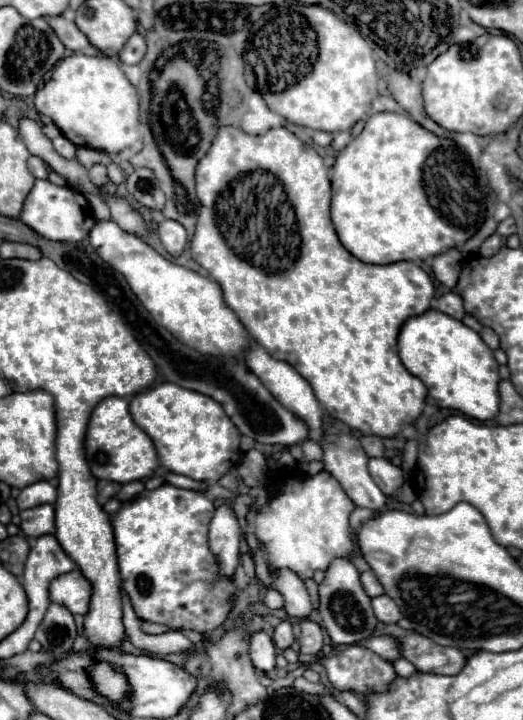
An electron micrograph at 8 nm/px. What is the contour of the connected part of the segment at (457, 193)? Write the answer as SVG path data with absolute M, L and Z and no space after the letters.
M379 112L379 114L373 114L363 132L353 138L337 156L335 160L335 166L333 166L333 172L331 172L331 184L333 184L333 202L331 202L331 218L333 218L333 224L335 224L335 230L337 230L337 236L341 240L341 244L355 256L359 258L361 262L367 262L367 264L393 264L393 262L399 262L399 260L425 260L425 258L431 258L431 256L437 256L441 252L447 252L449 248L455 248L463 242L467 242L481 226L481 222L485 220L487 212L485 212L485 200L483 200L483 192L477 184L477 176L475 176L475 170L471 166L471 162L467 160L465 152L449 138L443 138L443 136L437 136L429 130L425 130L423 126L419 126L415 120L411 120L409 116L403 116L403 114L397 114L397 112Z

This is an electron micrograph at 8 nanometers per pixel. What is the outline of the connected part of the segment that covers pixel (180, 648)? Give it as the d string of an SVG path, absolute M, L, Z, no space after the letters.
M123 592L123 624L129 642L149 654L181 654L189 652L193 648L193 642L189 642L187 636L181 632L165 632L165 634L145 634L139 628L139 618L131 608L129 596Z

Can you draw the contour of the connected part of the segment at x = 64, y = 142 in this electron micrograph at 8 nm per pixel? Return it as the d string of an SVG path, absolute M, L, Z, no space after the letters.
M65 136L55 138L55 140L53 140L53 146L55 146L55 150L57 150L59 156L63 156L63 158L67 158L67 160L75 158L75 144L71 144Z

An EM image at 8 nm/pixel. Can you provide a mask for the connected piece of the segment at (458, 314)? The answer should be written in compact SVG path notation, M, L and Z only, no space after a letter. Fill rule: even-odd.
M447 292L443 294L439 300L437 300L437 310L457 318L457 320L463 320L465 316L465 308L463 308L463 298L457 294L457 292Z

